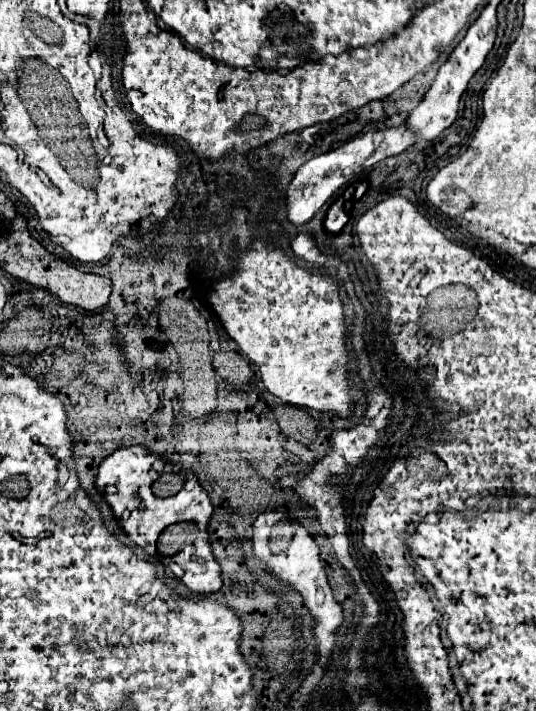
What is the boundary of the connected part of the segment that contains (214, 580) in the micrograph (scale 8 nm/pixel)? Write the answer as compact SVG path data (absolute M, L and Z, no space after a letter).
M211 554L201 564L187 564L185 578L181 582L195 594L211 594L221 588L221 568Z

